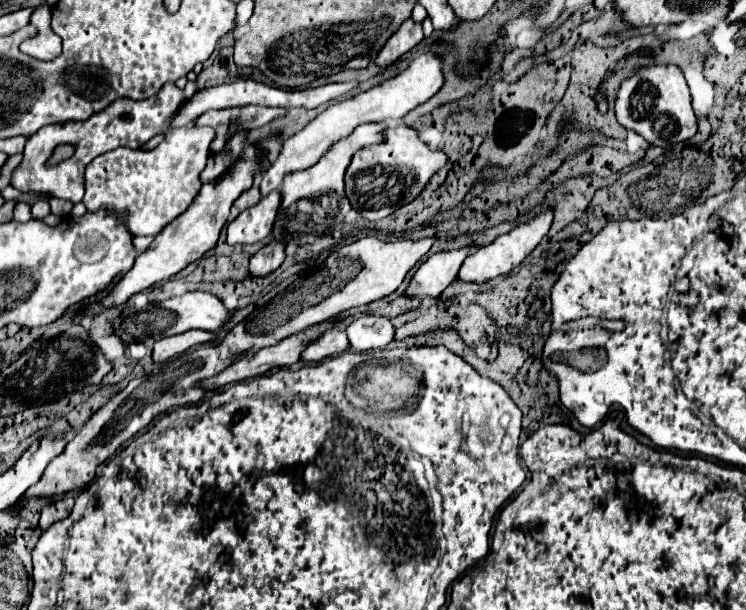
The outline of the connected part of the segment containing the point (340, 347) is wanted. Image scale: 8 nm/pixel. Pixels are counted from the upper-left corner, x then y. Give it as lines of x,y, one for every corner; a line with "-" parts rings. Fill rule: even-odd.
330,330
330,332
326,332
318,342
310,344
310,346
306,348
306,352
302,352
302,360
306,360
306,362
320,362
320,360
324,360
324,358
342,354
342,352
346,352
346,350
350,350
350,342
348,342
346,332

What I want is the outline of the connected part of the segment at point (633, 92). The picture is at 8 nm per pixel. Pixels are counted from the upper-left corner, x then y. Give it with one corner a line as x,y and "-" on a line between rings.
650,66
650,68
640,68
634,76
630,76
628,80
622,82
618,98
616,98
616,118
618,122
632,132
638,132
644,140
648,140
654,146
660,148
672,148
676,142
686,142
688,138
692,138
698,130
696,126
696,116
692,110
692,96
686,84
686,78
682,74
682,70
678,66

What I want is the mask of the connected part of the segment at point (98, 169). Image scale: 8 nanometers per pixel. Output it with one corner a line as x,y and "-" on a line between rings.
172,128
166,132
164,142
154,150
142,148
118,148
94,158
86,166
86,194
84,206
88,212
96,212
104,206
116,214
132,236
154,236
162,232
176,216
198,196
202,182
200,172
206,168
206,160
212,156
212,140
216,132
212,128

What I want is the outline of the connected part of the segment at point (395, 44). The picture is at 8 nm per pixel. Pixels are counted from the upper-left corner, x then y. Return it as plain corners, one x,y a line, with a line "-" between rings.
406,20
406,24
402,24
402,28
386,42
386,48
382,48
382,52
378,52
376,62
382,68
394,64
400,56
410,52
414,46
418,46
422,42
422,38
424,38
422,24
418,24
414,20

